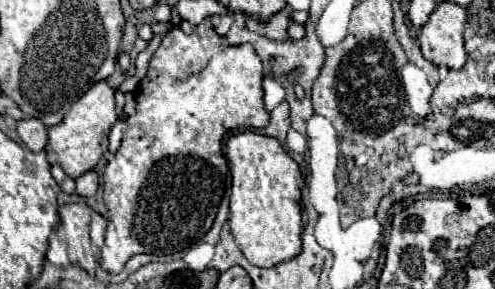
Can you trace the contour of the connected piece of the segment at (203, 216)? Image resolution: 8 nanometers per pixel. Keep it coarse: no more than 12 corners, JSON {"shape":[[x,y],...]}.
{"shape":[[209,19],[163,37],[103,171],[101,267],[213,225],[263,67]]}

